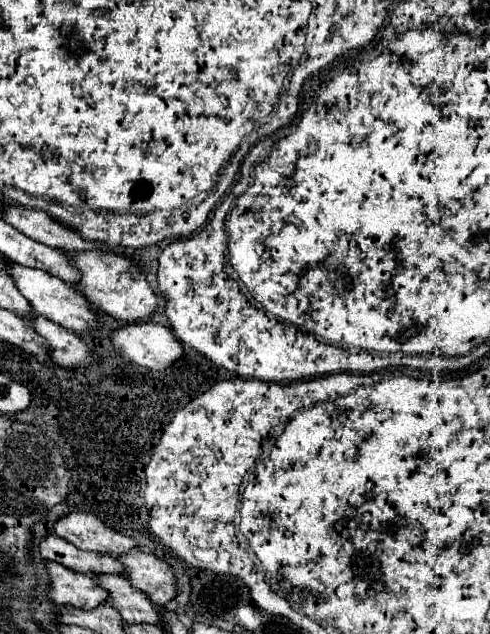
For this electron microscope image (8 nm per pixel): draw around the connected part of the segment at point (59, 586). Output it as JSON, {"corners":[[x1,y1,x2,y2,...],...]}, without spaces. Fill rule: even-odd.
{"corners":[[48,563,50,573,50,597,56,605,70,605,82,611,96,609,108,601,108,591,100,587,90,575,70,571,62,565]]}

